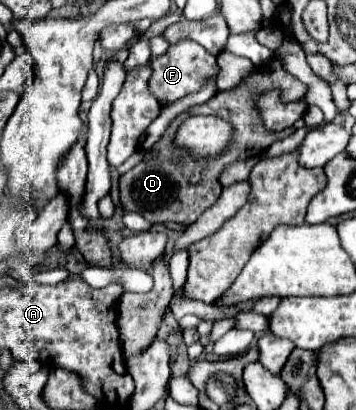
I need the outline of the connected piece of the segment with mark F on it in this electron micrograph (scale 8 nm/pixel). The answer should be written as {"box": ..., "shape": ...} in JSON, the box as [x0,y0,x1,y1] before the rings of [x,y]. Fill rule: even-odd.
{"box":[148,40,218,106],"shape":[[[188,40],[180,42],[180,44],[174,44],[174,46],[168,48],[166,54],[162,54],[158,58],[152,58],[150,68],[152,68],[152,76],[148,80],[148,90],[152,92],[154,98],[158,98],[162,106],[172,104],[174,100],[182,98],[184,94],[188,94],[192,90],[198,90],[208,76],[218,74],[216,56],[208,54],[200,44],[188,42]]]}

